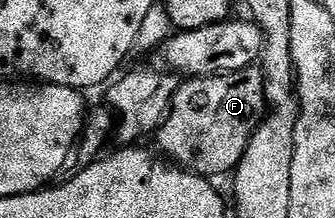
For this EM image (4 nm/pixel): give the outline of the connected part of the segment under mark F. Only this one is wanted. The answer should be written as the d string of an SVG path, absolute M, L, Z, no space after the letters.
M258 68L218 73L215 77L193 77L176 88L171 108L153 141L159 144L158 152L170 164L199 177L216 179L222 173L234 174L245 155L245 147L249 147L249 139L267 116L267 111L263 74Z

